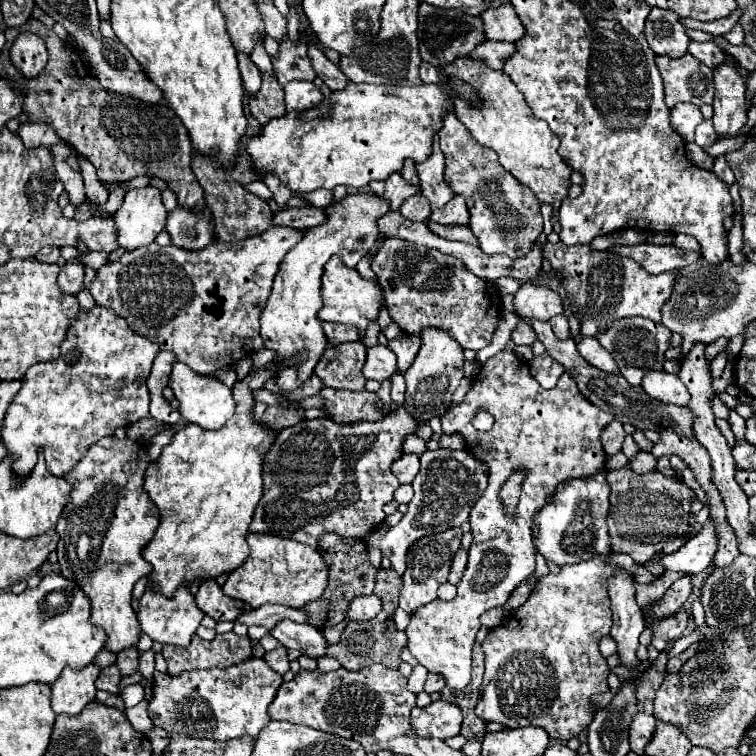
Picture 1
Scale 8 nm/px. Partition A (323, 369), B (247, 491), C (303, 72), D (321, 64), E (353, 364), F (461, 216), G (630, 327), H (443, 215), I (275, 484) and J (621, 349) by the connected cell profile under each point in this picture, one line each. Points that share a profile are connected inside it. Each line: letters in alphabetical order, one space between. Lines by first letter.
A E
B
C
D
F H
G J
I

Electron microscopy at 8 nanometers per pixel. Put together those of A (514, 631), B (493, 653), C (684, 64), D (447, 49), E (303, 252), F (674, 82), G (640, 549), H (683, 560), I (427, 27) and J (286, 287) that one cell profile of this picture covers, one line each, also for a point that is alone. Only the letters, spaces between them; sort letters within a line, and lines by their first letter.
A B
C F
D I
E J
G
H

